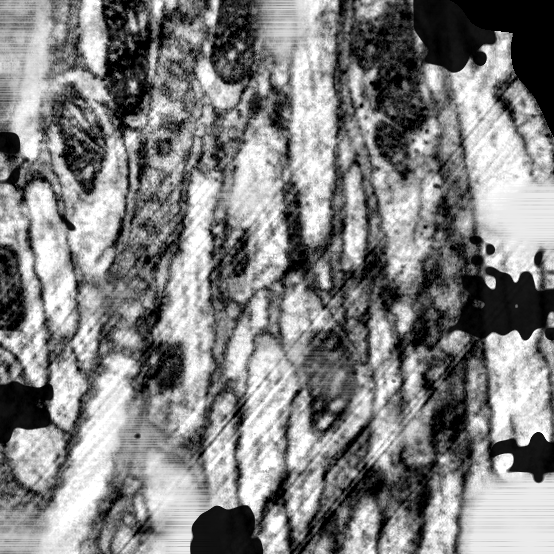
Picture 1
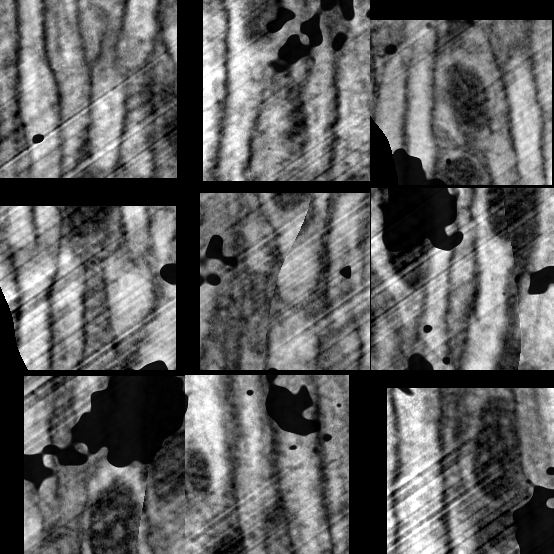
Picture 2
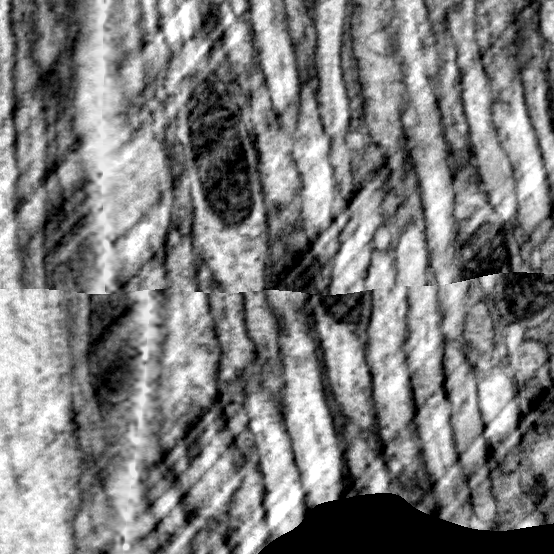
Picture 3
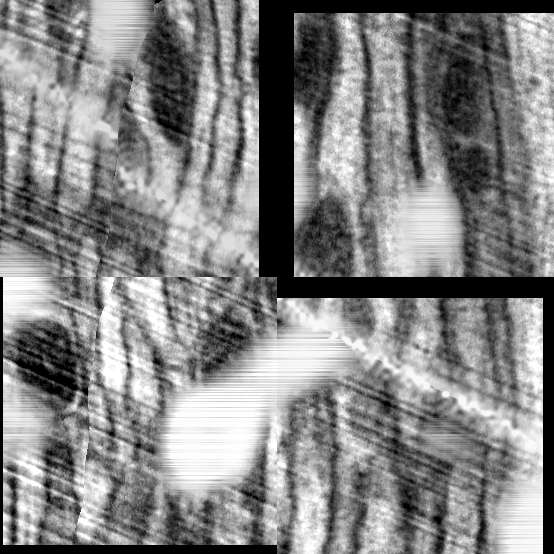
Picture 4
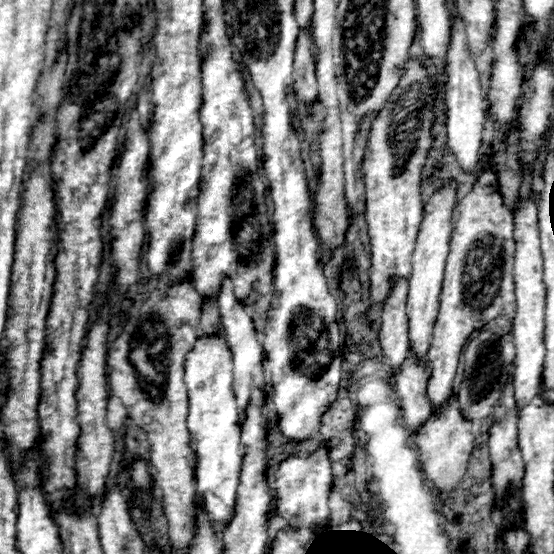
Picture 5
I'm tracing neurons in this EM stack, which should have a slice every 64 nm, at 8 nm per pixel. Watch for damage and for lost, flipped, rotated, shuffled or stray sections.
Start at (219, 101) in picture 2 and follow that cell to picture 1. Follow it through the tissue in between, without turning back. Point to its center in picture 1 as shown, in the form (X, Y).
(271, 382)

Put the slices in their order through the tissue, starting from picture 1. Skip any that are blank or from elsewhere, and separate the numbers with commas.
1, 5, 2, 4, 3

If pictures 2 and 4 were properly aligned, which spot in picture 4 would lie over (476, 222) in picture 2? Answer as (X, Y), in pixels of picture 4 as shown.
(240, 79)

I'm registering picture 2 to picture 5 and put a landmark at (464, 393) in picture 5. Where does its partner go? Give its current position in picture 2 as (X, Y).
(110, 221)

